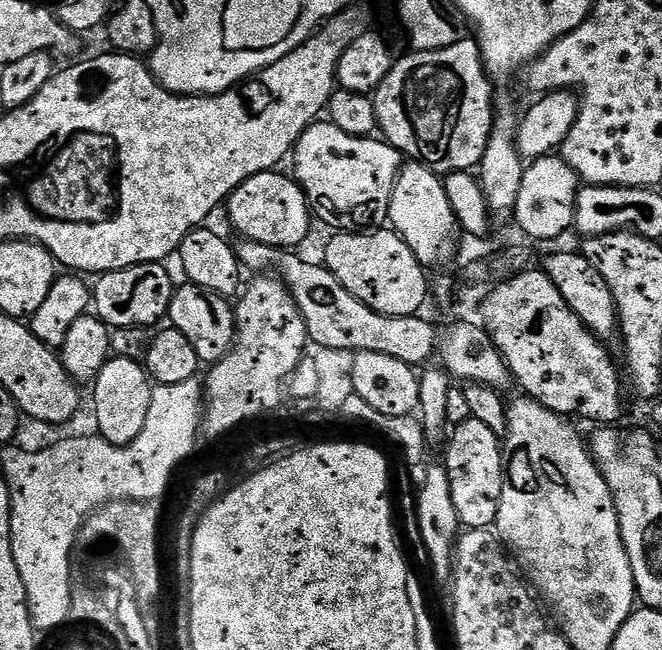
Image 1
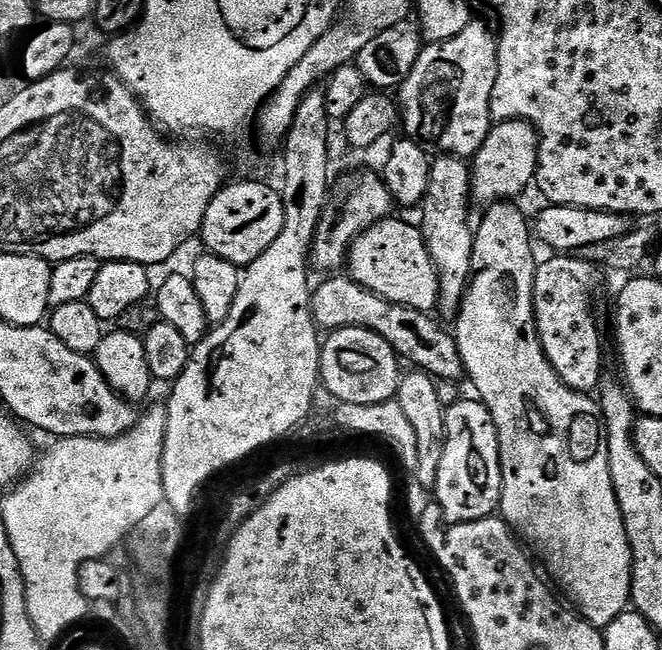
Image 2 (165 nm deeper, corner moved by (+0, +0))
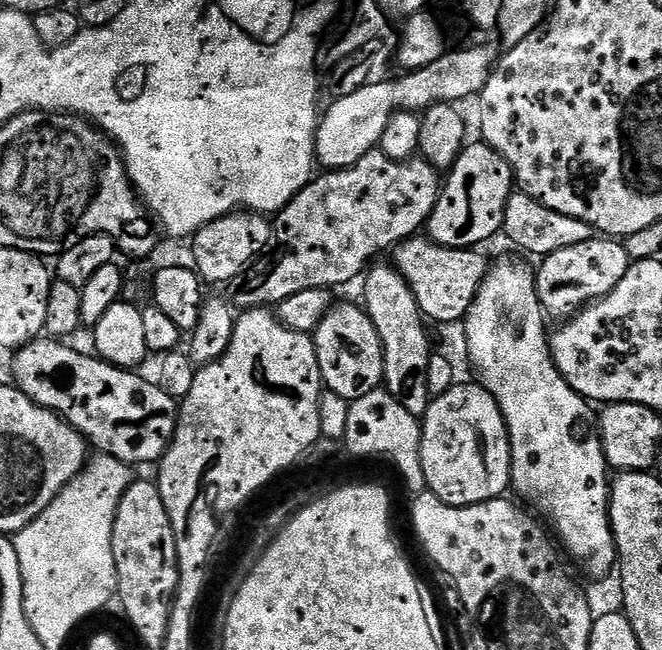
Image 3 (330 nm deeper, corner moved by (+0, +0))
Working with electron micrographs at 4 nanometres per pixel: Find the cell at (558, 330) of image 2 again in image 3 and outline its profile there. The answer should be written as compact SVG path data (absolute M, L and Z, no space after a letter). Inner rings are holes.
M593 238L586 242L578 242L578 246L566 246L566 250L554 250L554 254L543 257L539 261L540 268L535 269L536 293L540 299L545 313L552 316L556 322L563 322L576 315L581 308L588 307L594 300L601 300L622 278L626 278L626 270L629 266L628 251L623 243L616 238Z

